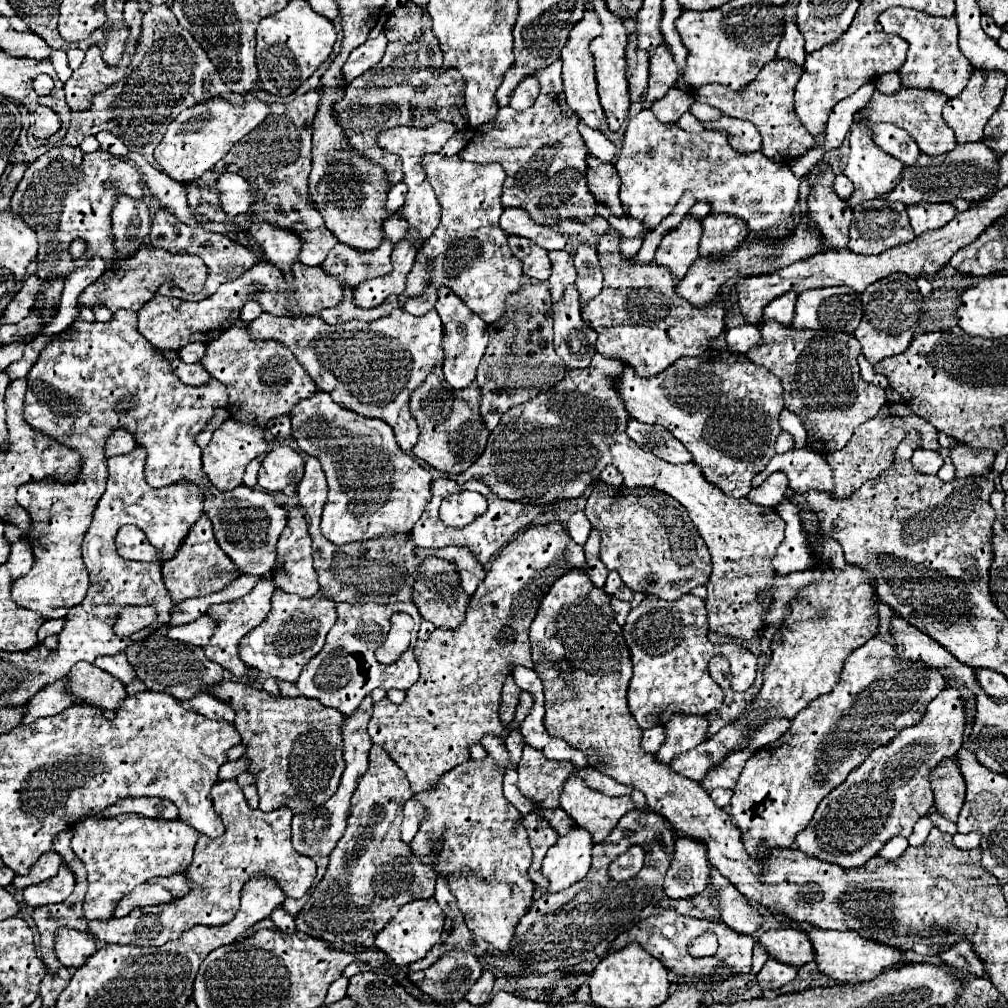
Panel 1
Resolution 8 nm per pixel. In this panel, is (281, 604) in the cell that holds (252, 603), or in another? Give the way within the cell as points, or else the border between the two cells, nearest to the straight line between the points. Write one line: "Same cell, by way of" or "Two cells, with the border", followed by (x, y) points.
Two cells, with the border (240, 657), (238, 649), (242, 637), (252, 631), (254, 627), (261, 625), (262, 621), (266, 619), (271, 611), (271, 598), (275, 588)

